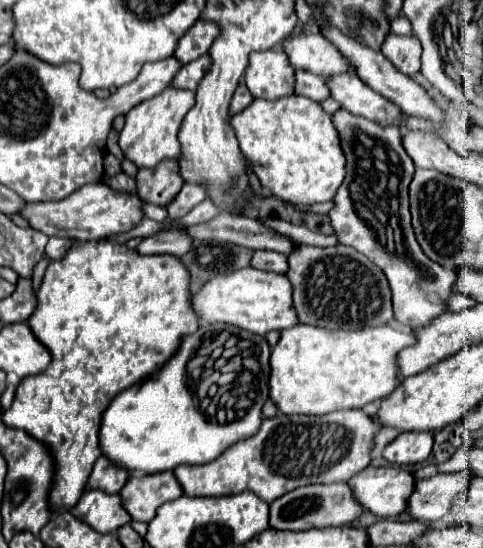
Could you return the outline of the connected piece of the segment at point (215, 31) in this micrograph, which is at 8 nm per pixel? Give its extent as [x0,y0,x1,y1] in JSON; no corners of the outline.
[174,19,220,63]

